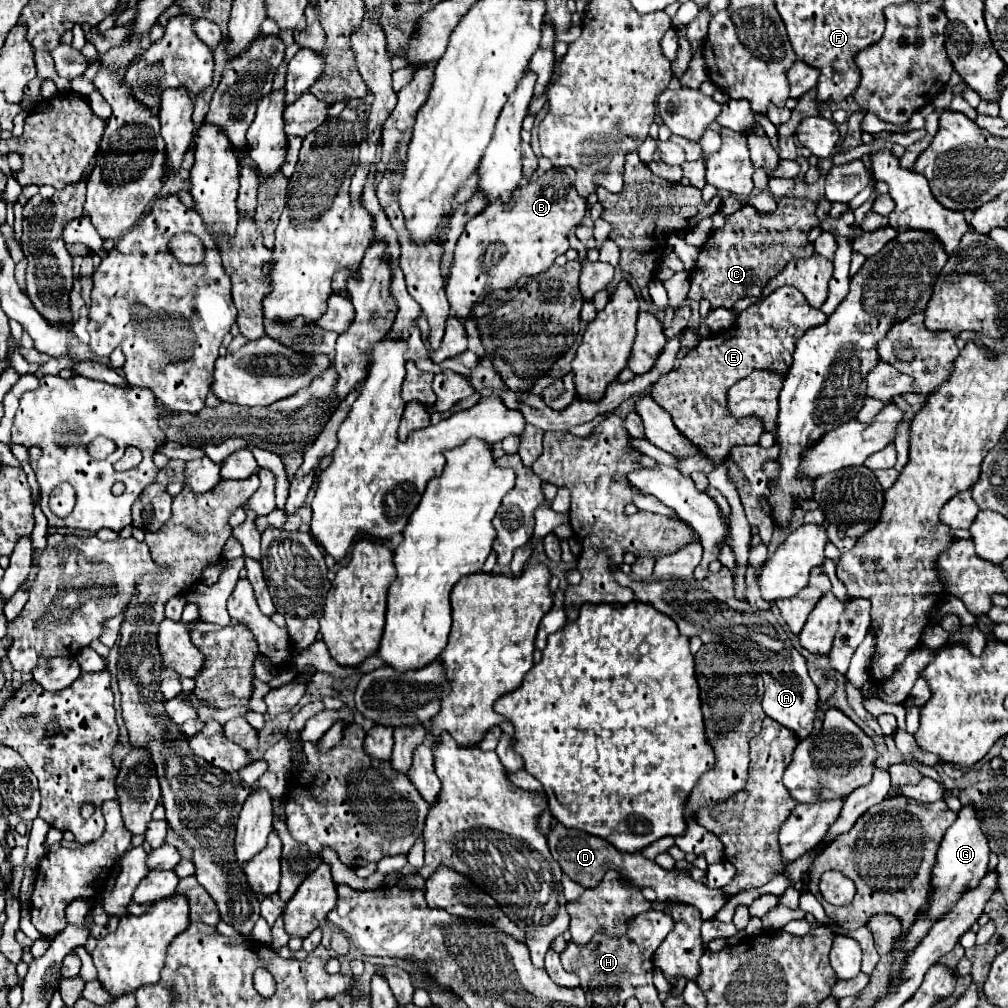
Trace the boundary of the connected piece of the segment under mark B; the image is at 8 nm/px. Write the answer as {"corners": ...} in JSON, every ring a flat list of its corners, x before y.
{"corners":[[551,167,547,173,537,177,523,187,518,187,513,192,513,199,509,205,504,205,499,199,487,207,475,219,471,219,461,233,457,247,453,269,449,275,449,283,445,287,447,299,451,305,453,315,461,319,469,319,473,315,473,303,481,293,491,293,495,289,511,289,517,285,517,279,523,275,539,275,549,269,557,255,569,249,567,233,577,229,587,215,587,199,579,197,575,191,575,169,573,167]]}

